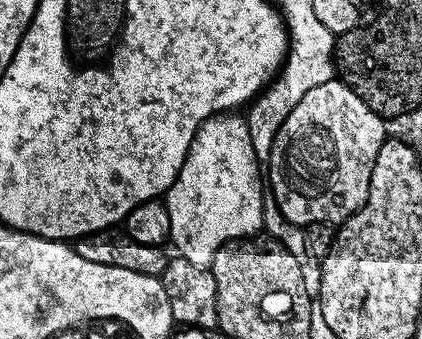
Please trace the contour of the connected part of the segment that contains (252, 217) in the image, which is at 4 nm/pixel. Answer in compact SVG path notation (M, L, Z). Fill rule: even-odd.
M219 114L217 116L208 117L201 126L196 130L196 134L190 143L188 154L184 158L184 166L180 166L178 177L172 182L172 186L164 194L164 203L168 210L168 218L170 219L170 240L175 244L177 255L182 256L188 262L192 262L201 268L210 268L214 262L214 256L219 250L228 243L243 238L250 238L255 235L256 230L259 231L263 227L262 221L262 195L264 193L264 172L259 168L256 162L256 150L252 150L252 134L248 134L248 126L245 119L238 114Z

